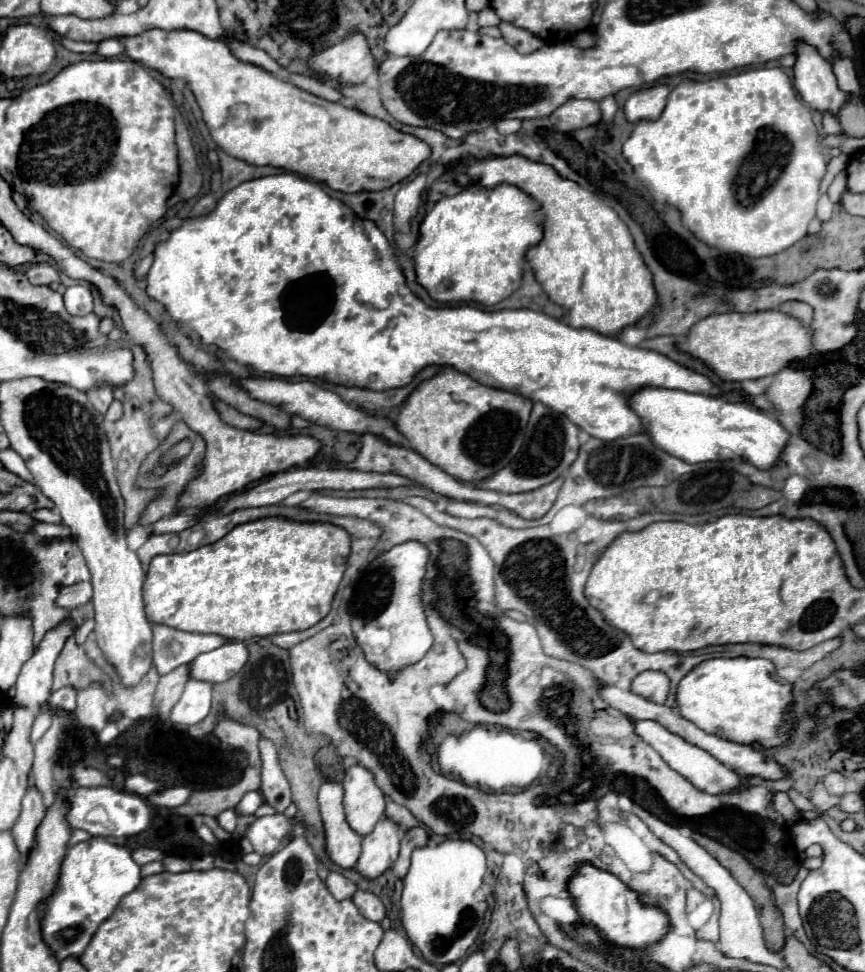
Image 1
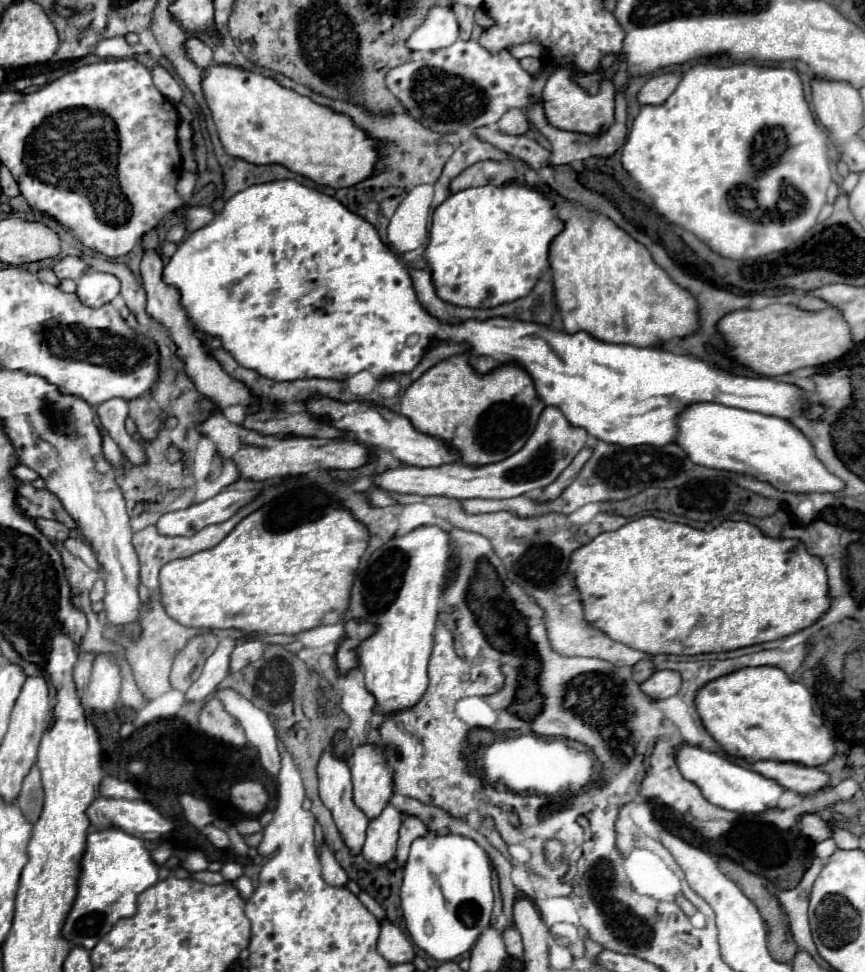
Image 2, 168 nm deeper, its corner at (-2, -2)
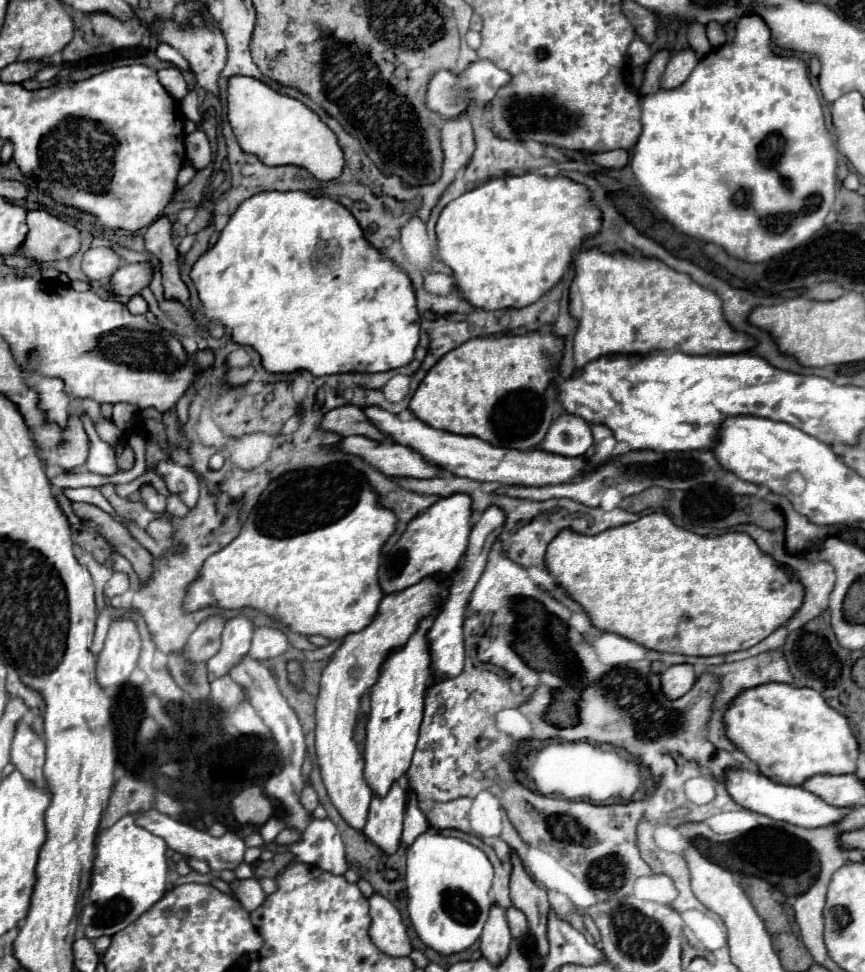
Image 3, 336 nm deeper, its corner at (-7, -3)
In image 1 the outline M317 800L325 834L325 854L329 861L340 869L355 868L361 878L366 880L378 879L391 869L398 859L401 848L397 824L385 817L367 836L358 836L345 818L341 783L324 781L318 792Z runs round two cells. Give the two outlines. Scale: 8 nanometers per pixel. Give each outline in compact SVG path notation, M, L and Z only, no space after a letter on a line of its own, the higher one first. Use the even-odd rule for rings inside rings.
M324 781L318 792L319 812L325 834L325 854L340 869L355 868L362 837L350 828L343 807L341 783Z
M385 817L372 832L362 837L360 858L355 869L361 878L378 879L396 863L400 848L398 825Z

